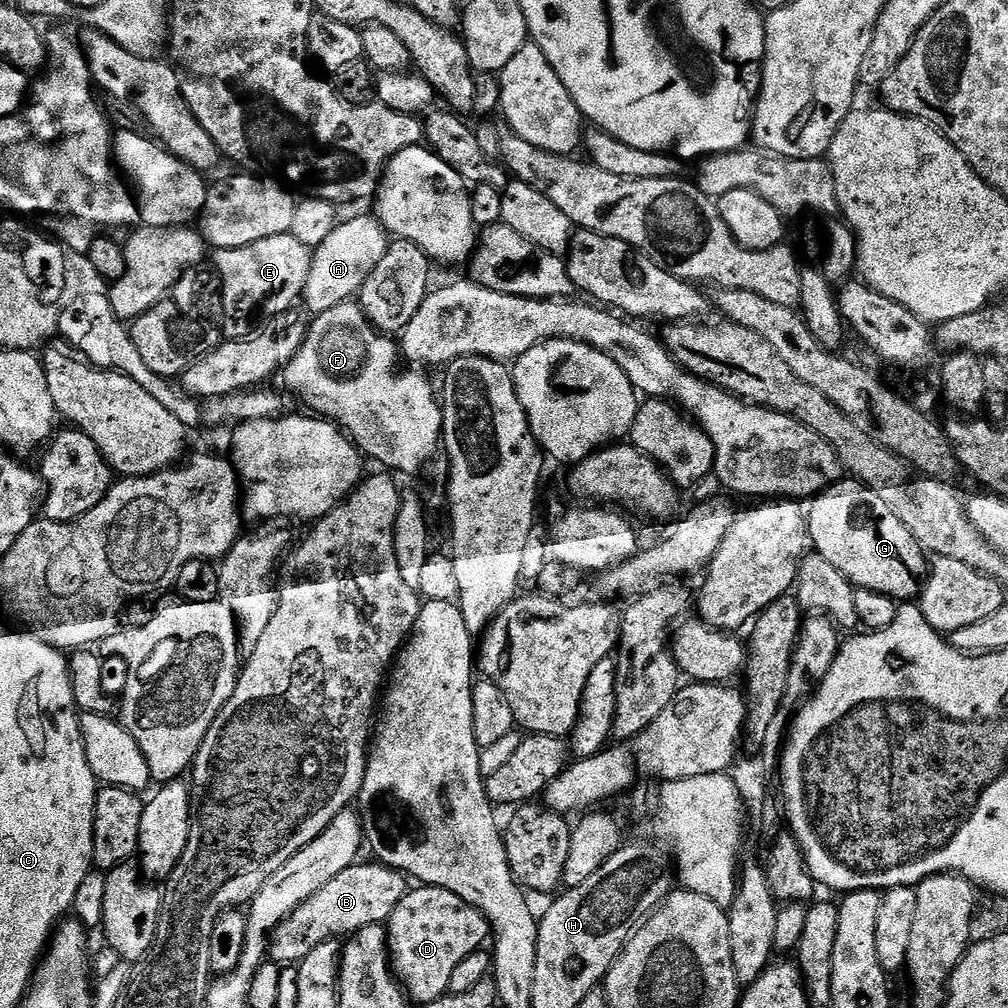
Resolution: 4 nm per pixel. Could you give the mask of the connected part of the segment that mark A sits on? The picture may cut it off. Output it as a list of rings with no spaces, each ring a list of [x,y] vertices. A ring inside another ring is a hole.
[[[356,216],[345,224],[344,221],[337,223],[330,238],[326,238],[326,242],[312,252],[312,265],[302,297],[303,307],[309,313],[319,314],[351,301],[386,254],[390,243],[389,233],[384,231],[379,220],[368,216]]]

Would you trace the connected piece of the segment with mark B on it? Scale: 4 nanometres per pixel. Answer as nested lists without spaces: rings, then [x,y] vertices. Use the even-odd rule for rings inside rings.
[[[379,862],[371,863],[350,865],[342,870],[342,874],[338,874],[338,878],[326,882],[318,894],[306,898],[302,906],[294,909],[292,915],[287,916],[268,937],[271,963],[296,966],[302,958],[306,958],[306,954],[310,954],[310,950],[314,950],[314,946],[322,946],[322,942],[351,937],[352,933],[366,926],[387,925],[398,902],[402,902],[402,898],[410,891],[410,884],[404,873],[395,868]]]

